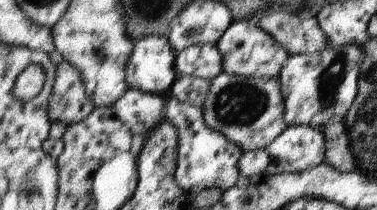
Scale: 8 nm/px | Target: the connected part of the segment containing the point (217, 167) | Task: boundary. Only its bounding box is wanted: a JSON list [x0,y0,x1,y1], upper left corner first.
[167,95,243,192]

